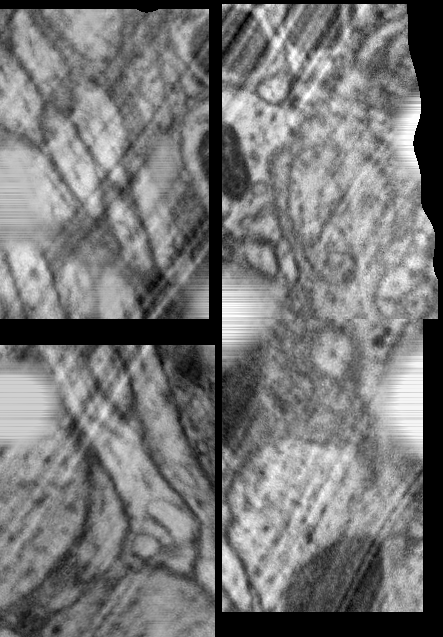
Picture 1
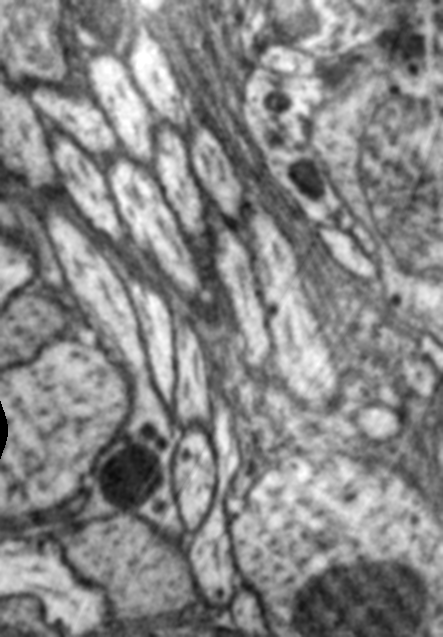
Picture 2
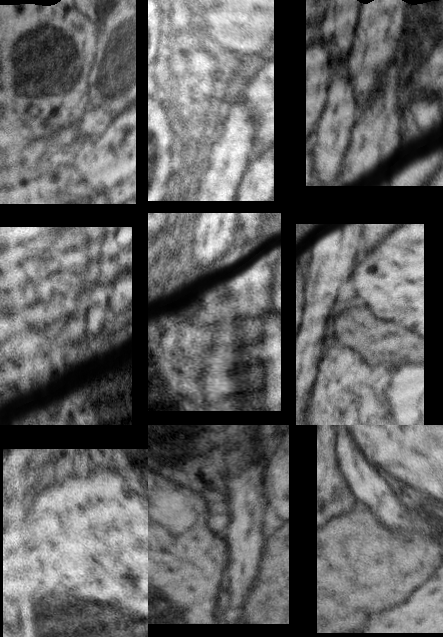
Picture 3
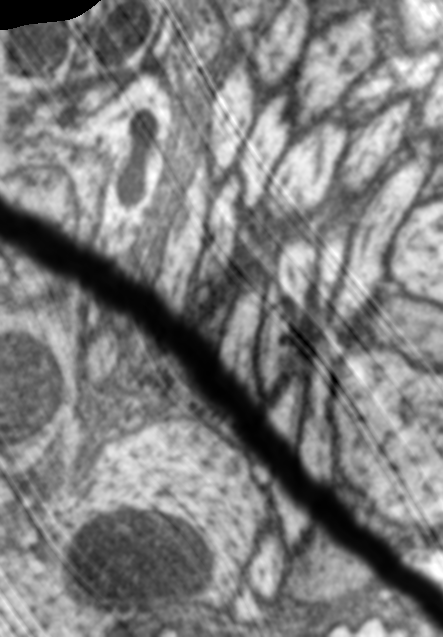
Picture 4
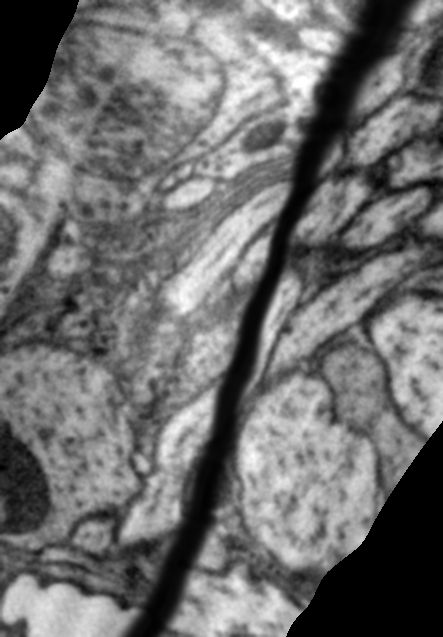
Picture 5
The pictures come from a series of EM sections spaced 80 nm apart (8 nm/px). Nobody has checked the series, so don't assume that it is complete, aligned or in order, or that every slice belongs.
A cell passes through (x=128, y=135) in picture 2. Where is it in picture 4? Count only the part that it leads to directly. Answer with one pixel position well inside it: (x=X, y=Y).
(x=340, y=53)

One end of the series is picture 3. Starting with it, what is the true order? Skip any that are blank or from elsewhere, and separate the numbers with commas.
3, 1, 4, 5, 2

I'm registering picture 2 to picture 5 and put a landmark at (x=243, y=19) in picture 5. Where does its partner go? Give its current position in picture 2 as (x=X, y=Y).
(x=375, y=64)

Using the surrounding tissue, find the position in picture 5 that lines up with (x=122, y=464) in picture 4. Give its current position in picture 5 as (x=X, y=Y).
(x=30, y=364)

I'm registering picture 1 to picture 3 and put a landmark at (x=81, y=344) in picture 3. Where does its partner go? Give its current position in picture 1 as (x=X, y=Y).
(x=305, y=282)

